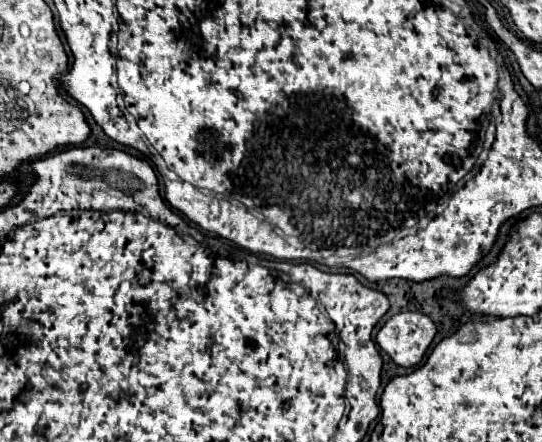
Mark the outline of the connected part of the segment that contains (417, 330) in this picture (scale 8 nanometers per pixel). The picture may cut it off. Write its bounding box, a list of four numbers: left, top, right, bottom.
[377,311,435,367]

